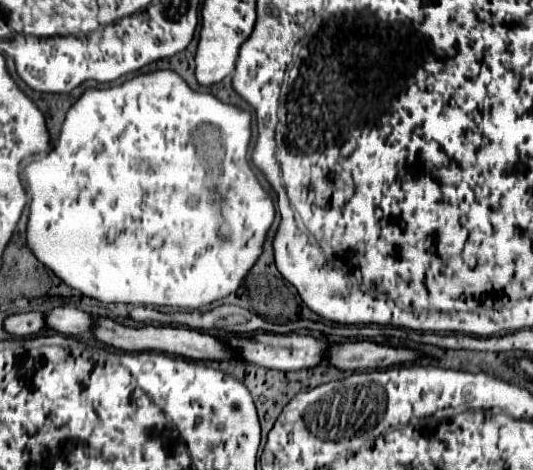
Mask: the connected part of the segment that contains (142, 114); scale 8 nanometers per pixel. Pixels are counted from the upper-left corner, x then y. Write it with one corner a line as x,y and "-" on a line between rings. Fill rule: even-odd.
157,70
157,72
149,72
149,74
141,74
141,76
135,76
131,78
129,82
117,86
117,88
109,88
109,90
97,90
97,88
89,88
67,112
67,118
63,122
63,128
61,128
61,134
59,134
59,140
55,144
55,150
51,152
45,152
45,154
37,154
37,156
31,156
29,160
25,160
23,164
23,170
25,170
25,178
27,178
27,184
29,184
29,190
33,194
33,200
31,200
31,214
29,214
29,224
27,224
27,244
29,248
33,250
33,254
47,266
51,268
65,284
69,284
71,288
79,290
81,294
85,296
91,296
91,298
97,298
101,302
123,302
123,304
145,304
145,306
171,306
171,308
181,308
181,310
197,310
217,298
223,298
231,292
235,292
243,278
247,276
247,272
251,270
251,266
257,262
259,254
261,254
261,246
263,246
263,240
267,236
267,230
271,228
273,224
273,218
275,218
275,206
273,206
273,200
269,196
269,192
259,184
257,176
253,174
249,162
247,162
247,148
249,148
249,142
251,142
251,116
249,112
233,106
233,104
223,104
219,102
215,96
211,94
203,94
203,92
193,92
187,82
177,76
175,72
171,70

